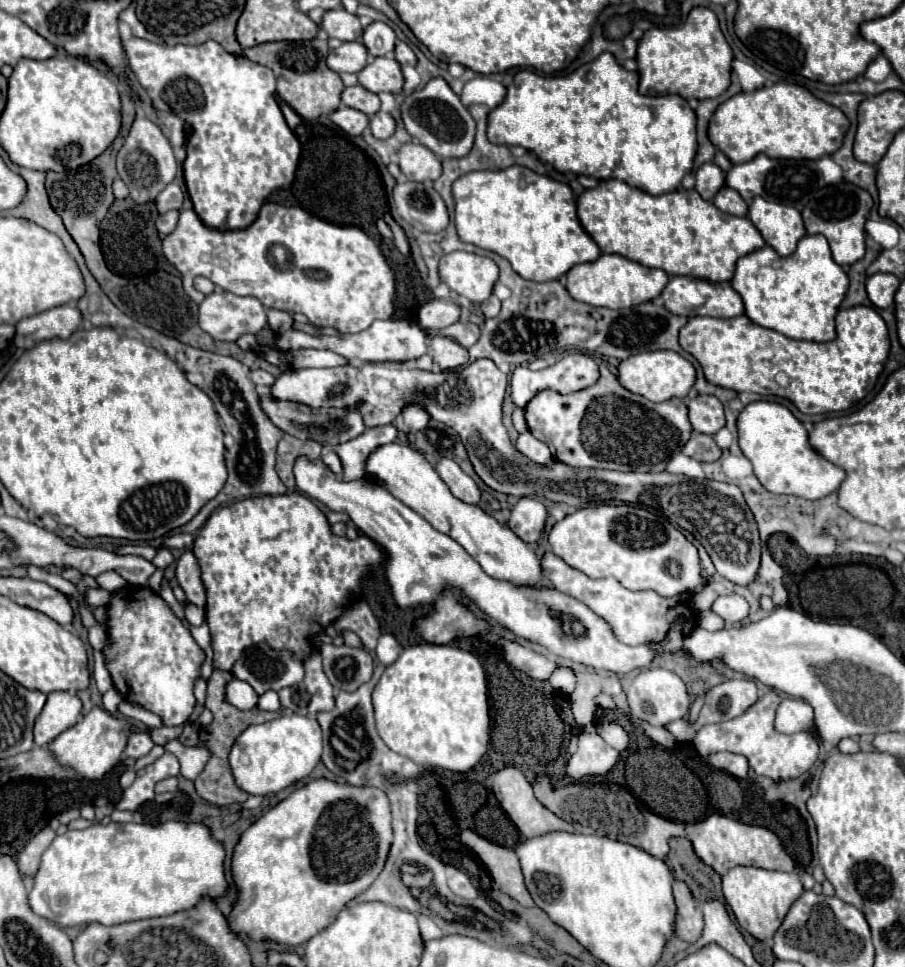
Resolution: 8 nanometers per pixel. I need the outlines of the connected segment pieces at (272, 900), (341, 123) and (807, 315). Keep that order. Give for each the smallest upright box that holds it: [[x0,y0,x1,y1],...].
[[227,778,393,950],[331,106,369,136],[731,236,849,340]]

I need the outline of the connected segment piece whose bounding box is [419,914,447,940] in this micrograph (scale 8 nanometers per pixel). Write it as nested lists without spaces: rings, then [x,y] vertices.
[[[419,914],[419,928],[421,928],[421,936],[423,936],[423,940],[433,940],[433,938],[445,938],[447,934],[441,930],[441,928],[437,928],[437,924],[429,918],[429,916],[425,916],[425,914]]]

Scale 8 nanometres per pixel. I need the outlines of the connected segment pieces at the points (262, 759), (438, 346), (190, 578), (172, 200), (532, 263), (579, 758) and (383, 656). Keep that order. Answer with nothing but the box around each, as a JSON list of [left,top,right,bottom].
[[229,714,321,794],[431,336,469,370],[175,552,207,608],[155,182,183,214],[453,164,601,282],[567,734,619,780],[377,634,401,666]]

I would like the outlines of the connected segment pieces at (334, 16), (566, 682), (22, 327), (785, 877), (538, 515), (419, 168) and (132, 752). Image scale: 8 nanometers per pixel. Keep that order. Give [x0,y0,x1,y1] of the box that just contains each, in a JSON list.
[[321,8,363,40],[549,668,575,694],[17,304,83,340],[723,866,803,940],[509,498,547,544],[399,142,441,182],[125,732,153,758]]

